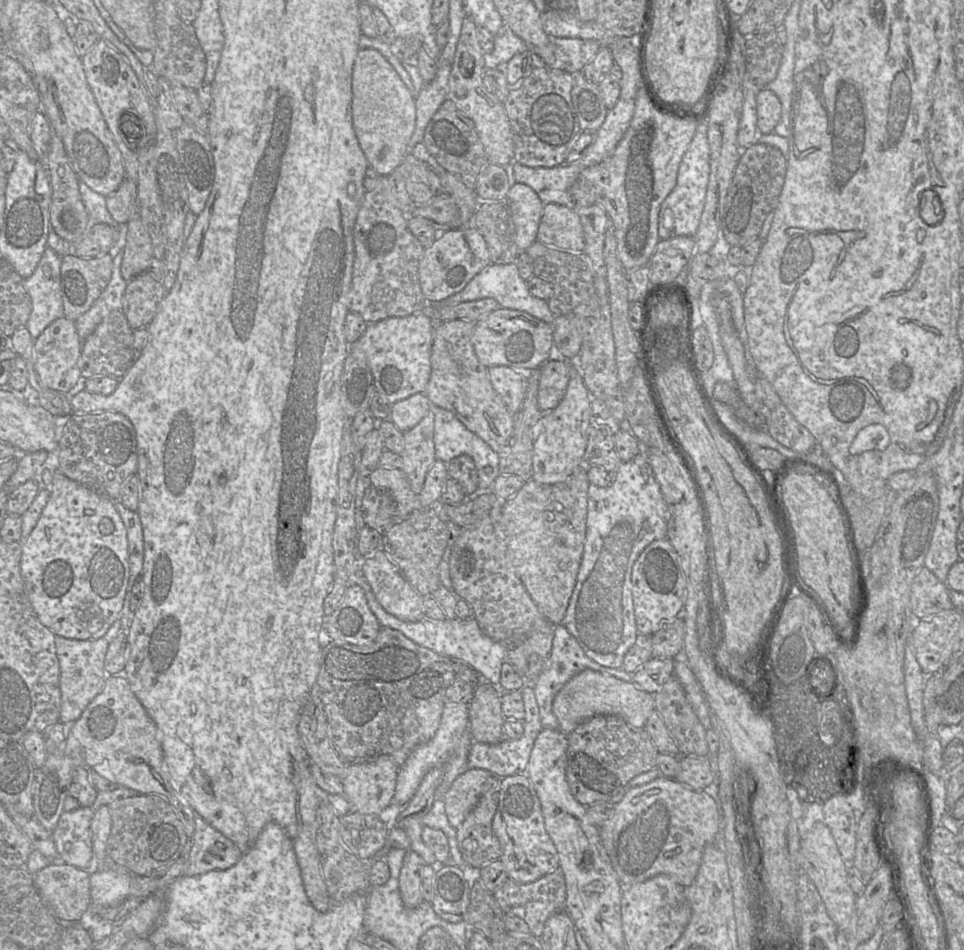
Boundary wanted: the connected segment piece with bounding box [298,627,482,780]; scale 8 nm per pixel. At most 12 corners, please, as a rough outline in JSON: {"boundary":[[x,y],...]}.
{"boundary":[[388,627],[332,640],[299,715],[309,758],[401,767],[468,665]]}

